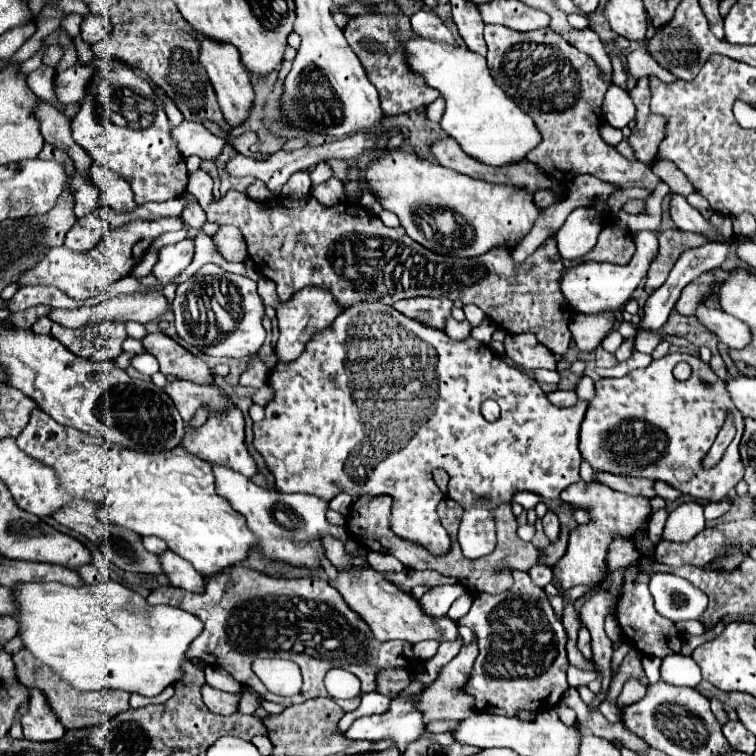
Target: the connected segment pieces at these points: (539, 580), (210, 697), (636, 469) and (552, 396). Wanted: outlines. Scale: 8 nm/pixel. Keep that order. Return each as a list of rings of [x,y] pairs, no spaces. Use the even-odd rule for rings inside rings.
[[[537,563],[537,565],[533,565],[531,569],[529,569],[529,577],[535,581],[535,585],[539,585],[539,587],[545,587],[547,583],[551,583],[551,569],[547,567],[547,565],[543,565],[543,563]]]
[[[211,685],[203,687],[203,701],[217,715],[225,715],[227,717],[227,715],[235,713],[237,705],[239,705],[239,699],[241,699],[239,693],[235,693],[235,695],[233,693],[225,693],[225,691],[219,691],[219,689],[211,687]]]
[[[669,353],[657,361],[653,361],[645,369],[635,369],[619,379],[599,379],[595,383],[597,395],[589,403],[585,413],[581,433],[579,433],[579,451],[583,459],[587,459],[595,471],[609,471],[615,475],[631,475],[631,477],[647,477],[661,479],[681,493],[691,495],[693,499],[703,501],[725,501],[729,491],[743,479],[743,463],[739,457],[739,441],[743,435],[743,415],[733,405],[723,381],[713,373],[713,369],[703,363],[695,355],[685,353]],[[679,361],[687,361],[693,367],[693,375],[687,381],[677,381],[673,377],[673,367]],[[727,417],[733,417],[737,435],[731,445],[725,449],[723,459],[713,469],[703,469],[701,459],[711,449],[719,429],[723,427]]]
[[[553,391],[553,393],[547,393],[547,399],[557,407],[573,407],[577,403],[575,391]]]

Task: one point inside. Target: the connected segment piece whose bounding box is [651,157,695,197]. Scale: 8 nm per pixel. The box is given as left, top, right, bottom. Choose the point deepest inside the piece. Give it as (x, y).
(669, 173)

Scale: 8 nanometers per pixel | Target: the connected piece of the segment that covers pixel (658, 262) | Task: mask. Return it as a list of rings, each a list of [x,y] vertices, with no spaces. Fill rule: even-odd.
[[[669,229],[669,231],[661,231],[659,233],[659,253],[653,259],[649,271],[647,271],[647,283],[645,283],[645,291],[651,295],[655,289],[659,289],[669,271],[673,269],[675,261],[681,257],[683,251],[687,249],[695,249],[703,243],[707,243],[709,239],[703,237],[701,233],[685,233],[679,229]]]

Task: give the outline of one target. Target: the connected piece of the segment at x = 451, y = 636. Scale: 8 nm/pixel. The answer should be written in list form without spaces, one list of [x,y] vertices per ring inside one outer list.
[[[349,541],[347,551],[353,557],[353,565],[359,569],[357,575],[347,575],[347,573],[339,573],[339,579],[335,583],[331,583],[347,601],[347,605],[351,609],[355,609],[355,613],[359,613],[359,617],[363,617],[363,621],[367,621],[369,629],[373,631],[373,635],[379,641],[389,641],[389,639],[401,639],[401,641],[411,641],[411,643],[419,643],[419,641],[427,641],[427,639],[435,639],[439,643],[443,641],[455,641],[459,637],[459,627],[455,625],[453,619],[449,617],[433,617],[427,615],[421,609],[421,603],[409,595],[403,593],[401,589],[397,589],[393,583],[385,581],[381,575],[369,571],[359,559],[357,559],[357,545],[355,541]]]

